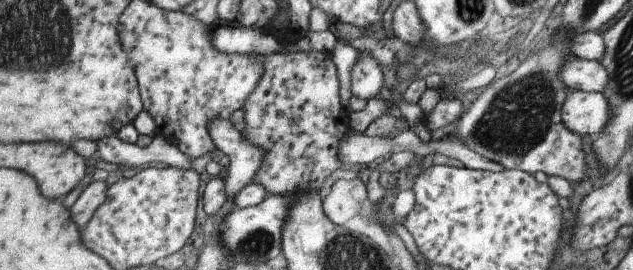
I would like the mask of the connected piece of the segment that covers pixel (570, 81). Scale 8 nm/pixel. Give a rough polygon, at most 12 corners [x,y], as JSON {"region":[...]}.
{"region":[[572,56],[560,71],[569,90],[603,92],[600,61]]}

